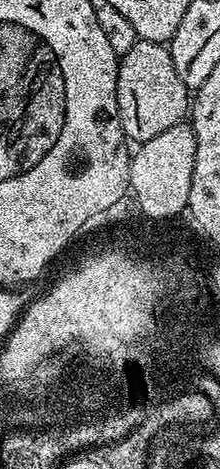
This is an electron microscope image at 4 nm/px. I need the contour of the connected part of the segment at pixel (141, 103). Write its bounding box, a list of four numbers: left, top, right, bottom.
[116,39,190,142]

